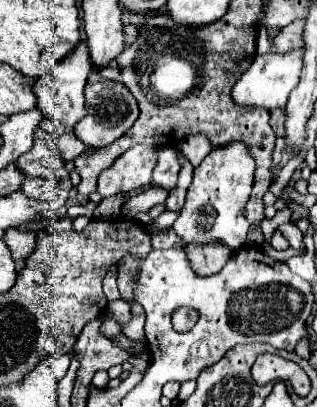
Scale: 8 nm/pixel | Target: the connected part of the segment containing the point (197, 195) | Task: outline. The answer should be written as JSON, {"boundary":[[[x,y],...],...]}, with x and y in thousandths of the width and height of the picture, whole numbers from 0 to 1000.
{"boundary":[[[760,354],[710,359],[710,369],[672,369],[647,393],[615,413],[609,452],[590,467],[584,506],[571,511],[565,536],[546,550],[552,575],[577,590],[577,600],[666,600],[691,595],[722,614],[754,614],[773,604],[785,545],[773,536],[773,501],[785,491],[798,457],[798,388],[785,388],[785,369]]]}

